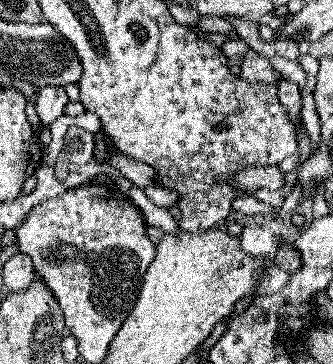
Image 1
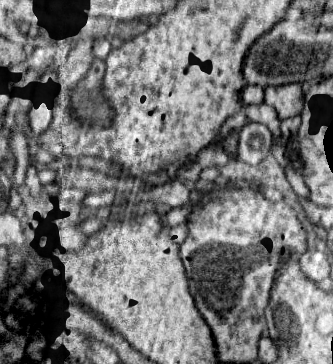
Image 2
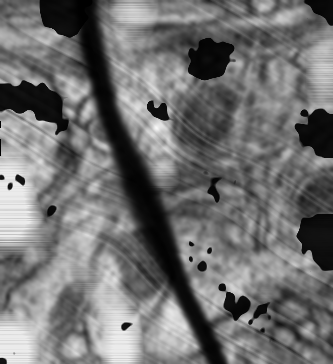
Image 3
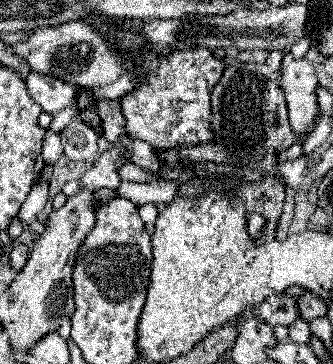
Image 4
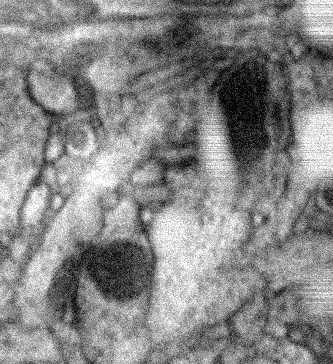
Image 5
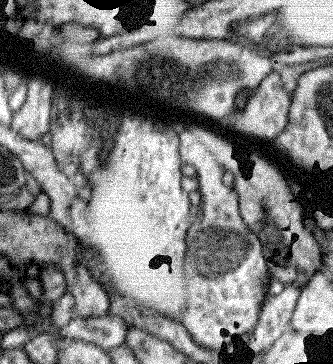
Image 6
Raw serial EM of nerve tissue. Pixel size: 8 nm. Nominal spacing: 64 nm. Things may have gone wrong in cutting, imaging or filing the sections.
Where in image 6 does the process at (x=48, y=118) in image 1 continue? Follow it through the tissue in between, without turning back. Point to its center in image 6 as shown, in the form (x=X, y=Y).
(x=267, y=111)

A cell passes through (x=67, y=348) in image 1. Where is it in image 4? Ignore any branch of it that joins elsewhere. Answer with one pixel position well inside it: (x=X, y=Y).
(x=53, y=349)

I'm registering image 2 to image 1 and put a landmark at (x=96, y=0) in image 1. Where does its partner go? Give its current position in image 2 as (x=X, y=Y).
(x=236, y=0)

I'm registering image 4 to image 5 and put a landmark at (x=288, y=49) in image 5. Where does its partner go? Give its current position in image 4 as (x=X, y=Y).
(x=288, y=49)

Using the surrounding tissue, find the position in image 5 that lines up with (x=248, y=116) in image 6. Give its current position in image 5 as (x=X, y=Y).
(x=73, y=91)

